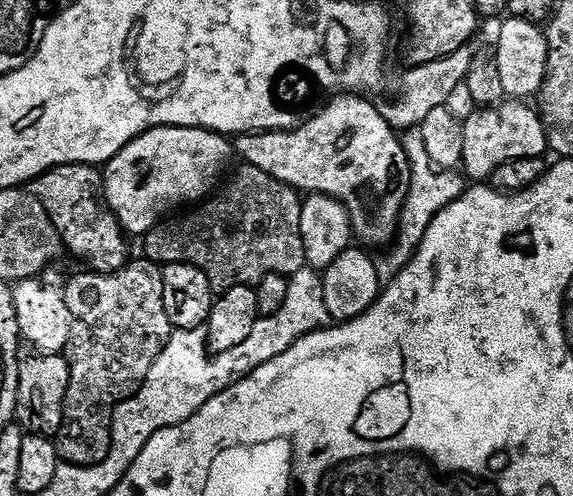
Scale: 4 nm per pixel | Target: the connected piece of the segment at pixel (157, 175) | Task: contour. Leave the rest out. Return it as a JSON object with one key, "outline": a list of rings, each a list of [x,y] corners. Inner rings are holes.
{"outline":[[[152,128],[149,132],[143,132],[141,136],[133,138],[114,159],[108,161],[102,172],[104,178],[102,196],[125,233],[132,238],[135,236],[143,238],[169,214],[185,206],[195,205],[213,195],[218,188],[216,180],[225,179],[232,156],[234,160],[233,141],[221,133],[211,132],[205,128]]]}

